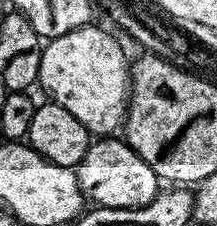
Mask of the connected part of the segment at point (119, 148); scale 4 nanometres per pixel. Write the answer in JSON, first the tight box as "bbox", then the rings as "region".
{"bbox":[77,139,161,209],"region":[[[95,139],[90,147],[85,151],[81,163],[77,166],[77,176],[79,185],[83,189],[83,196],[88,202],[104,209],[139,209],[143,205],[148,205],[161,191],[161,180],[154,173],[149,163],[141,158],[127,145],[123,139]]]}

